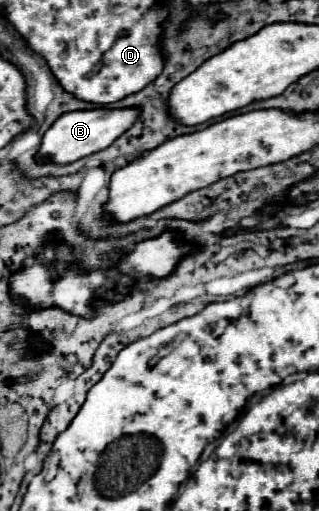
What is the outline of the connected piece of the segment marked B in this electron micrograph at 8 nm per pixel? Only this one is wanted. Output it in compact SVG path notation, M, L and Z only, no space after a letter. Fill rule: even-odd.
M97 107L97 109L63 113L51 125L51 129L43 135L43 143L41 143L41 149L39 149L39 159L41 161L49 159L53 163L71 163L71 161L77 161L81 157L103 151L117 137L121 137L125 131L129 131L137 119L139 119L139 109L135 109L135 107L127 107L127 109Z

